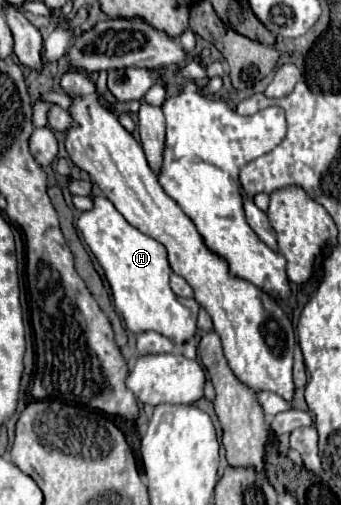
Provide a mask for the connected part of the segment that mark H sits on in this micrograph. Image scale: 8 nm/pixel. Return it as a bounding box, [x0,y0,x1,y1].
[77,197,197,345]

